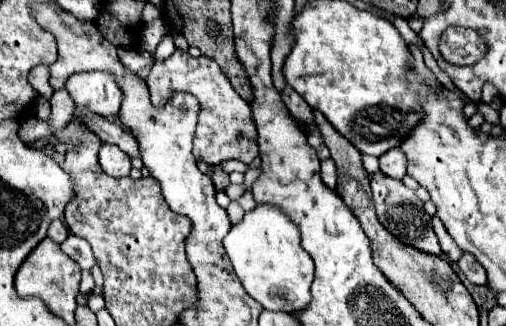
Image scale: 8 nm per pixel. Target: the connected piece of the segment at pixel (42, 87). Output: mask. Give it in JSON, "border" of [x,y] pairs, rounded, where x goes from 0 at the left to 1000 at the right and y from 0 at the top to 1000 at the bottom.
{"border":[[[77,199],[65,209],[55,233],[55,248],[59,248],[59,261],[71,273],[71,285],[75,291],[87,291],[87,298],[103,298],[103,267],[99,267],[99,255],[95,255],[95,230],[97,212],[93,199]]]}

